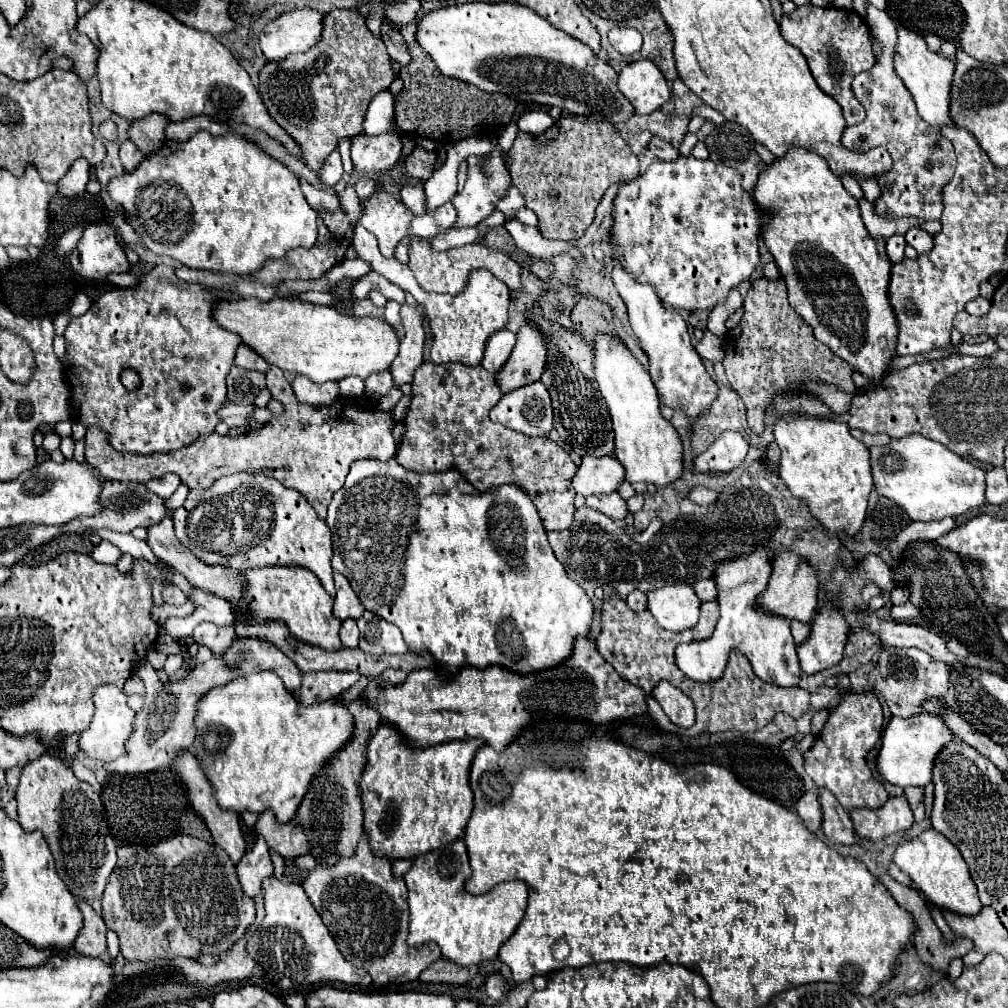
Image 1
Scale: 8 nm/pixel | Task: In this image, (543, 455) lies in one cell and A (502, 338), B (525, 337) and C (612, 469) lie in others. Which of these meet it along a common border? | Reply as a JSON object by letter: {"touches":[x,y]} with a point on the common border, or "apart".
{"A":{"touches":[486,370]},"B":{"touches":[497,386]},"C":{"touches":[572,479]}}

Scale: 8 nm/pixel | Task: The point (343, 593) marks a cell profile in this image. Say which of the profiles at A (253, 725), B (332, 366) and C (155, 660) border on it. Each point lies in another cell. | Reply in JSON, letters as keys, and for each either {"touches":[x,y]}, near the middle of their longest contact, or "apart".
{"A":"apart","B":"apart","C":"apart"}

